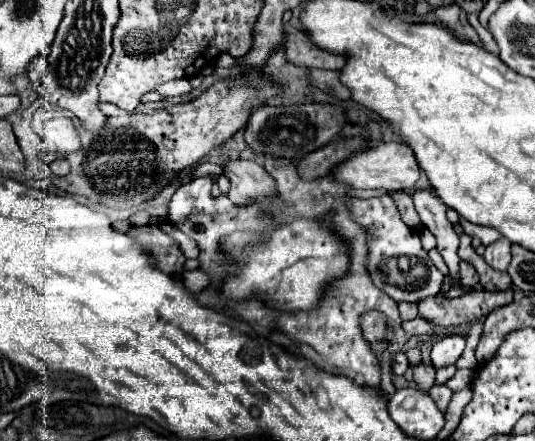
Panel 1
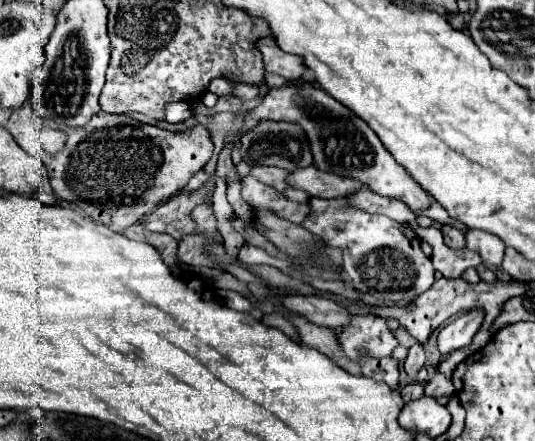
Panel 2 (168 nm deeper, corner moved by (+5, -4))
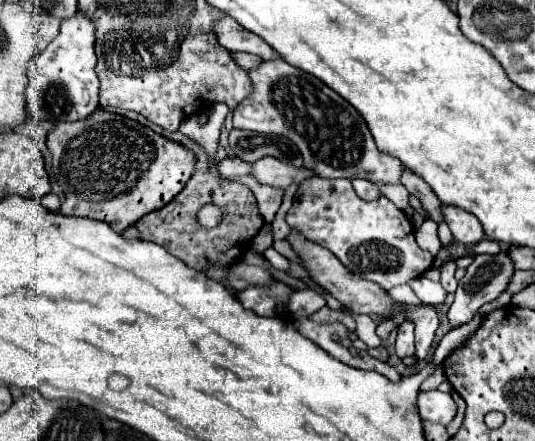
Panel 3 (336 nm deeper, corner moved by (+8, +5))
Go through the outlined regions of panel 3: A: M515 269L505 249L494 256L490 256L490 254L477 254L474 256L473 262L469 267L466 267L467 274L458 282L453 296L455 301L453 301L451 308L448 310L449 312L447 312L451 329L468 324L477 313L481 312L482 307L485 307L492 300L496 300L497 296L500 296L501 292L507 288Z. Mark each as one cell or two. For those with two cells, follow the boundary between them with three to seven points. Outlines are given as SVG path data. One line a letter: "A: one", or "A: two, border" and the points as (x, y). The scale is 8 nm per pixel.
A: one

